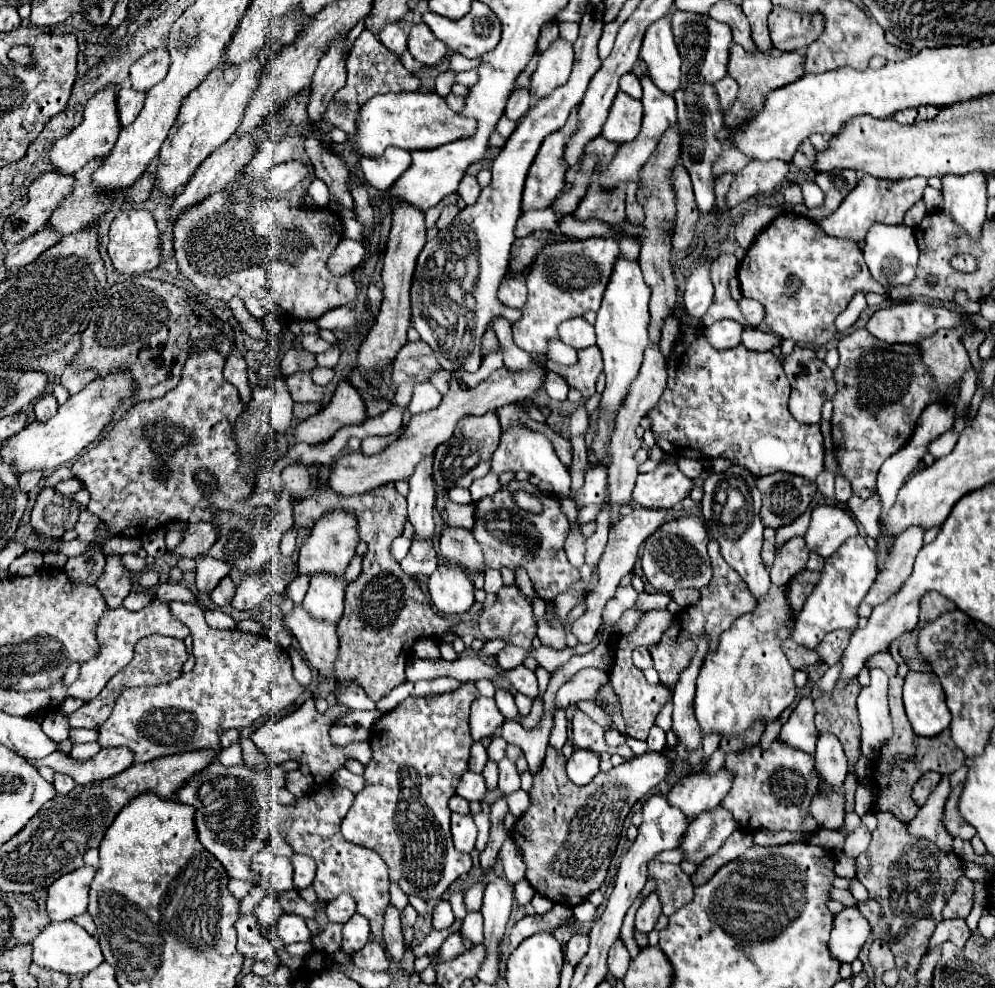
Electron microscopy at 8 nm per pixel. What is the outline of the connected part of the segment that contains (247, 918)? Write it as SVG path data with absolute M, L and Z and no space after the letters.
M240 913L240 919L236 921L238 931L238 951L244 957L250 957L254 961L266 961L274 949L272 945L262 937L258 929L258 919L252 913Z

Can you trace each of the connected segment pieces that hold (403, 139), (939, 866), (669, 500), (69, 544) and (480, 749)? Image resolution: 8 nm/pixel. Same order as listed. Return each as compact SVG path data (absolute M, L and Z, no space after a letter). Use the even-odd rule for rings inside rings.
M386 93L364 103L358 117L358 135L350 137L360 155L382 155L386 147L406 151L434 149L456 139L468 139L476 133L476 119L452 111L438 93Z
M878 811L876 817L878 827L872 831L870 845L856 857L860 865L856 879L868 889L872 899L858 903L858 907L872 927L870 941L872 937L880 937L890 943L896 961L906 969L916 971L928 951L936 923L942 921L942 907L964 875L962 859L954 851L940 851L934 843L928 843L928 839L912 837L908 825L890 811ZM874 897L880 897L882 901L874 901Z
M668 461L650 473L638 475L634 501L648 509L672 509L690 495L692 487L694 481L682 475L674 461Z
M80 539L76 541L58 541L60 543L60 553L74 557L74 555L82 555L88 549L88 543L82 543Z
M478 741L472 745L472 755L470 755L470 771L474 773L482 773L484 765L486 765L486 747Z

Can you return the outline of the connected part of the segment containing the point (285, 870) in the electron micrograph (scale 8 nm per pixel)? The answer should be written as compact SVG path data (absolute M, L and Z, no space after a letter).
M262 849L252 857L250 869L254 873L260 873L262 881L258 881L258 887L266 889L268 893L284 893L294 889L292 867L286 857L280 857L270 853L268 849Z

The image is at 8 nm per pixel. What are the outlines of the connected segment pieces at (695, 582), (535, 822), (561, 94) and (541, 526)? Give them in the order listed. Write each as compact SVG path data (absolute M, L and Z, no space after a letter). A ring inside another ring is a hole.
M680 517L662 525L644 541L642 569L650 585L658 593L672 593L676 589L702 589L712 579L712 563L706 553L708 533L700 517Z
M554 747L546 749L544 763L534 775L530 807L518 817L512 839L526 863L526 879L554 903L574 907L586 901L604 883L610 859L616 851L624 821L634 803L666 779L674 761L666 751L646 751L610 771L600 771L588 785L574 785L566 775L566 757Z
M604 1L586 7L588 17L582 17L580 21L580 35L574 43L576 59L568 83L538 101L518 121L518 127L494 159L492 183L482 189L474 205L464 207L446 229L438 231L418 255L412 279L412 325L420 337L430 343L438 363L448 371L476 371L480 367L480 341L490 319L502 313L512 313L510 307L504 307L498 301L496 291L508 271L510 245L516 239L514 227L520 217L524 179L542 141L566 123L570 111L580 105L590 77L602 65L598 57L598 41L604 27L602 13Z
M514 479L512 489L502 489L492 497L482 497L480 501L474 501L474 519L476 521L472 527L472 535L482 547L486 567L488 569L524 567L528 571L538 595L546 603L550 603L556 595L566 591L566 587L580 577L578 569L568 563L568 559L562 551L562 545L570 531L570 523L560 509L558 497L542 495L542 491L536 485ZM516 489L526 489L532 495L538 495L544 505L544 513L530 515L526 511L520 511L512 501L512 493Z

